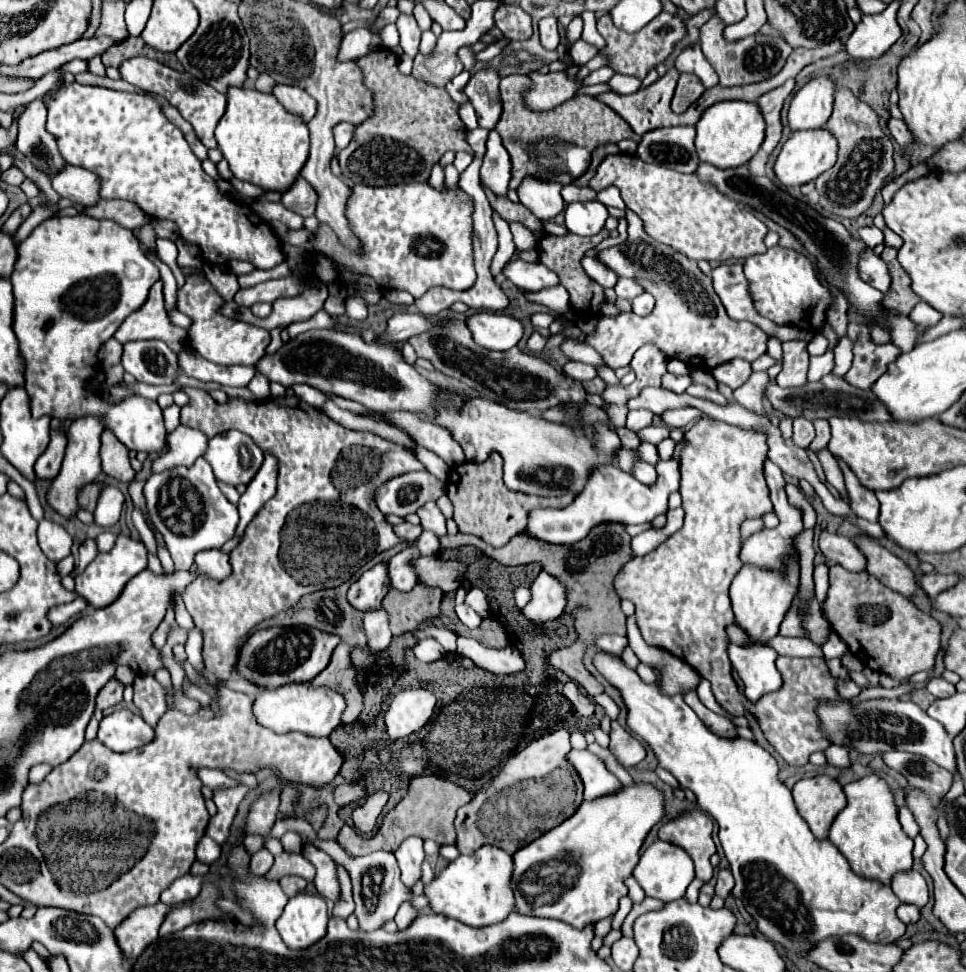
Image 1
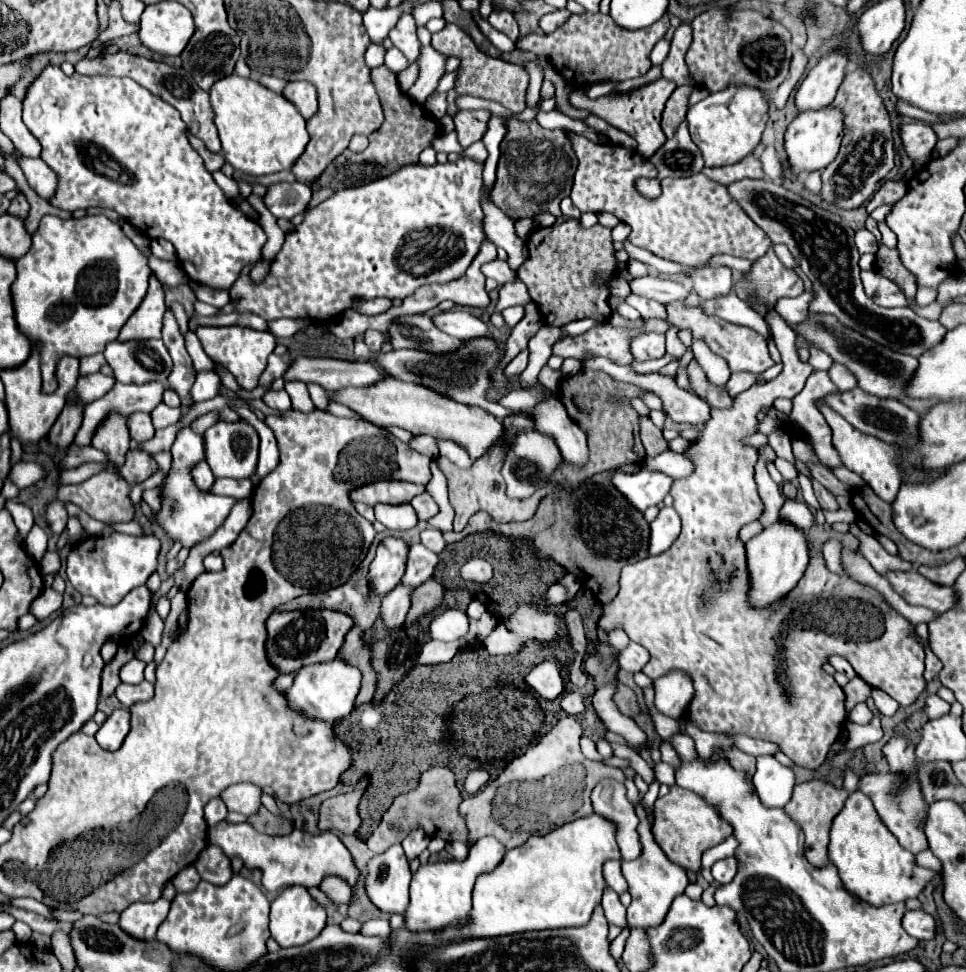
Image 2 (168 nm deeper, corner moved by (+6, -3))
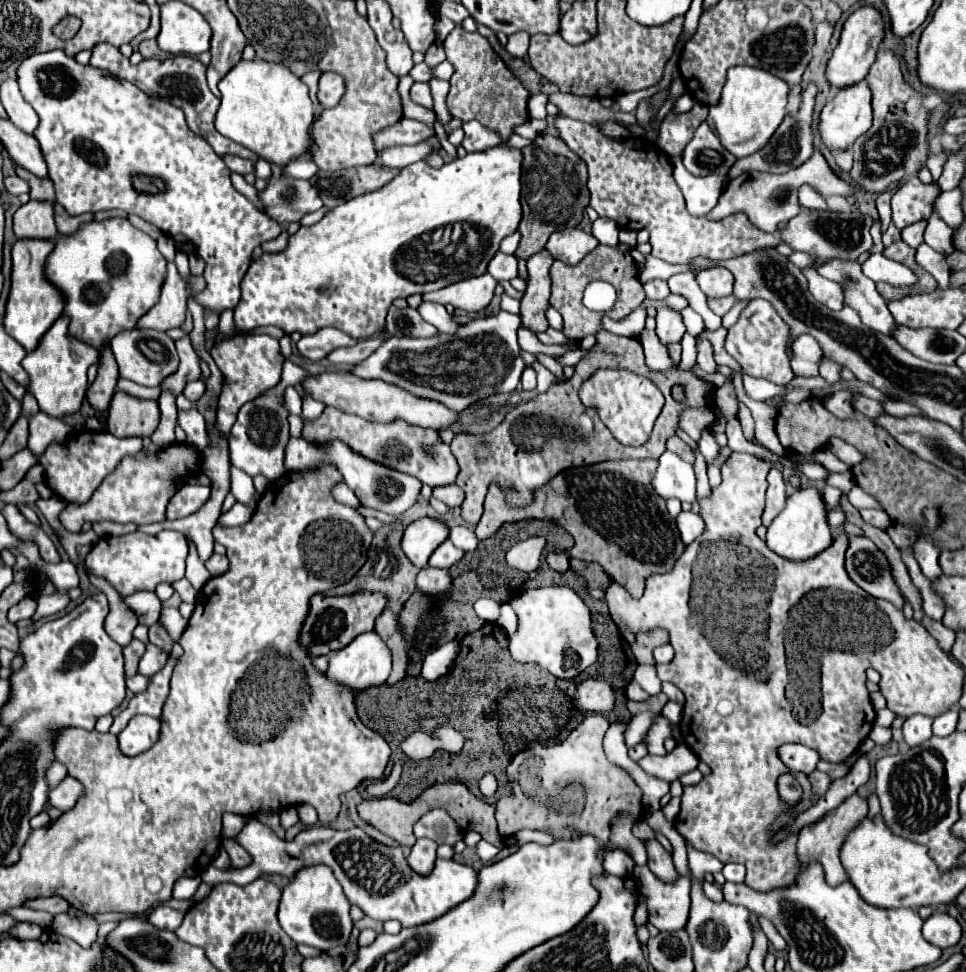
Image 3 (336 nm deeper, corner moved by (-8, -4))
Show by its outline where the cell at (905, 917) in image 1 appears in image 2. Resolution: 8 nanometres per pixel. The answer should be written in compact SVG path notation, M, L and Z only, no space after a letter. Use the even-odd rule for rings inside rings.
M906 911L902 919L902 927L916 939L932 939L934 937L934 919L924 911Z

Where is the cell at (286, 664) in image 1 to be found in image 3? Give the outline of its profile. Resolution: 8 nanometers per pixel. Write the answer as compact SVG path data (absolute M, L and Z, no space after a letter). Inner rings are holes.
M354 592L346 596L326 596L316 594L310 602L310 614L306 618L306 628L302 628L302 646L310 650L310 656L322 656L334 650L344 648L348 642L352 642L358 634L374 630L376 618L384 612L388 598L380 592Z

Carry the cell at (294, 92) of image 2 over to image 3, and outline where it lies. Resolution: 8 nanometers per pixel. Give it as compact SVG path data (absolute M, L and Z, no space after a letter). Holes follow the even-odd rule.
M324 72L322 74L318 98L320 98L324 108L336 106L344 92L346 92L346 82L344 82L344 78L340 74L334 74L334 72Z

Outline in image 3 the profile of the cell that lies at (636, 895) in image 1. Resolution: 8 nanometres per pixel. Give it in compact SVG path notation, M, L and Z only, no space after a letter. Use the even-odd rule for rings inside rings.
M606 850L606 852L602 852L602 866L608 874L632 876L634 860L622 850Z

